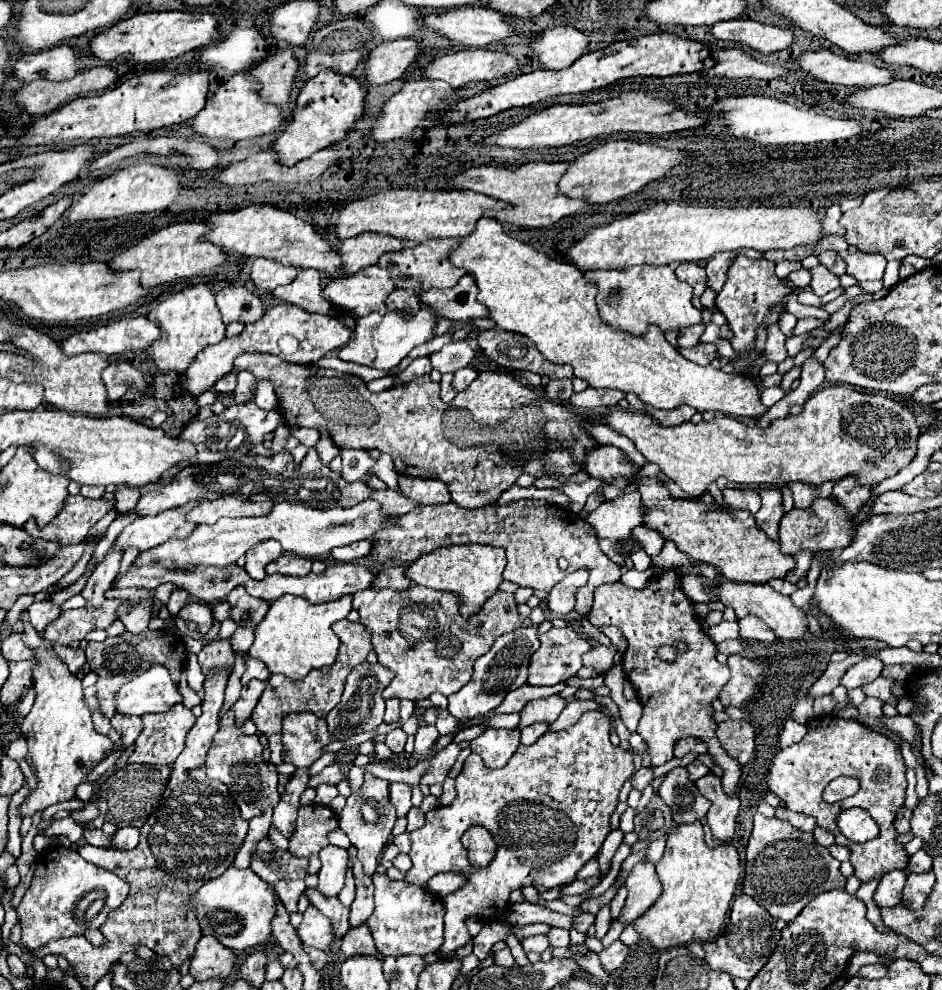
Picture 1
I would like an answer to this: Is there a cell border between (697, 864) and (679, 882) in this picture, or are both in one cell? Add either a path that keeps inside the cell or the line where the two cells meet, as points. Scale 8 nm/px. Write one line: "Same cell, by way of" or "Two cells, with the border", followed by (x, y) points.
Same cell, by way of (679, 865)

